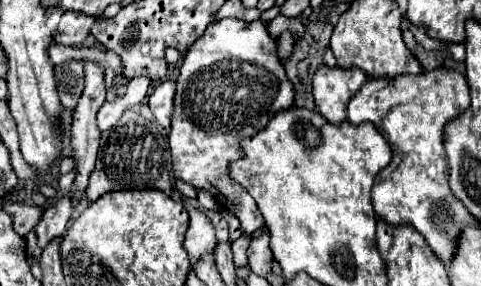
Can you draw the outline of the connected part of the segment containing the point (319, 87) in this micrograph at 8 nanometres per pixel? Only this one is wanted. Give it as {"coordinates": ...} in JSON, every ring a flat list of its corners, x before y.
{"coordinates":[[327,65,317,69,313,79,313,97,317,111,333,125,347,119,349,99,363,87,367,77,363,71,341,71,339,67,329,69]]}

